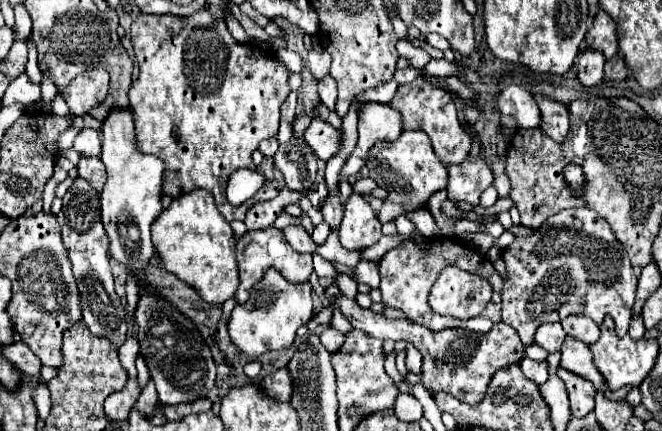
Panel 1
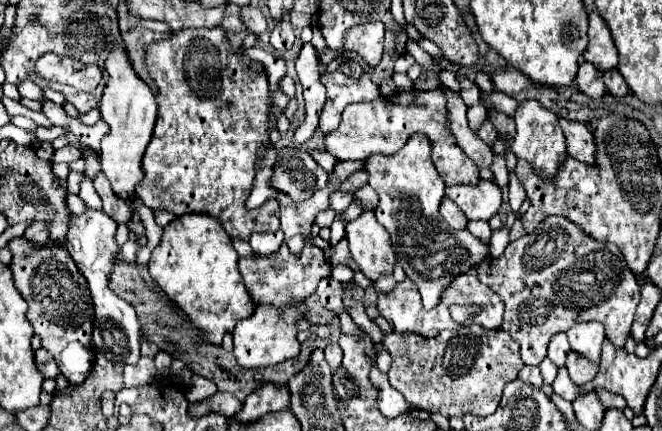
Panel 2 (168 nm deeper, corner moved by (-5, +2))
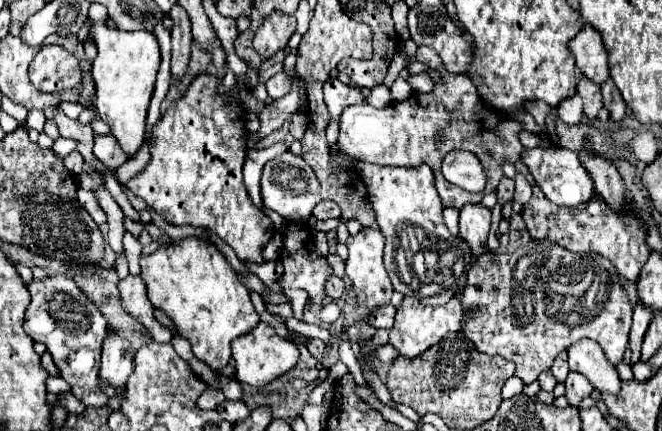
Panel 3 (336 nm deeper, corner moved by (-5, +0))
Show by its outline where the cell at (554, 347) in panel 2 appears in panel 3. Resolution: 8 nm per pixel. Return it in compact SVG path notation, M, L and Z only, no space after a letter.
M561 352L561 354L557 356L557 360L555 360L555 364L553 364L551 372L553 372L553 376L555 376L555 380L557 380L557 382L565 382L565 378L567 378L567 374L569 374L569 366L567 366L567 352Z

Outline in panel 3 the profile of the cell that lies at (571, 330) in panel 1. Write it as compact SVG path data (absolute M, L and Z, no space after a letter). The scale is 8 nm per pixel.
M585 338L569 348L569 368L573 372L581 372L599 392L619 394L621 390L621 380L615 366L607 362L603 350L593 340Z

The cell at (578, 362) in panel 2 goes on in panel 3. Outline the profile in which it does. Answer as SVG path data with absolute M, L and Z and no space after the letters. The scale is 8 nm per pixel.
M571 372L565 380L565 388L567 388L567 402L569 406L579 406L579 402L589 396L593 392L593 386L587 382L587 378L583 378L583 374L579 372Z

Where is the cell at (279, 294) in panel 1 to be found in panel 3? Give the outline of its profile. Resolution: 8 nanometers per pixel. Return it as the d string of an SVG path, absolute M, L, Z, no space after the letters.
M259 322L255 330L251 330L249 334L243 334L235 342L231 342L231 348L233 348L233 358L235 358L235 378L239 382L255 386L255 388L271 384L275 378L289 372L299 360L299 350L297 350L295 342L279 338L275 334L275 330L265 322Z

